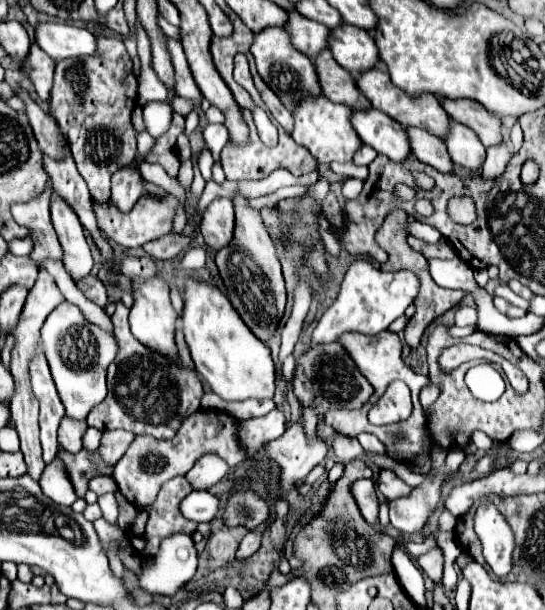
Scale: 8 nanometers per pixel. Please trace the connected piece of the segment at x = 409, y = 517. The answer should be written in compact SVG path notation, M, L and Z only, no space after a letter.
M453 449L447 455L447 465L441 470L431 470L425 476L432 477L431 481L425 481L423 485L415 487L415 493L411 497L401 497L389 501L389 515L391 525L403 533L415 533L425 527L427 517L435 511L439 499L441 499L441 478L451 472L456 472L463 463L465 453L461 449Z

